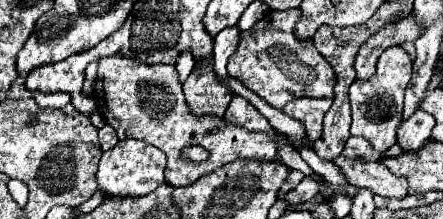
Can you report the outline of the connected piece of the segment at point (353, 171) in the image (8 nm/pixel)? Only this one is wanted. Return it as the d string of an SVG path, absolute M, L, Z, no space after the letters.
M338 156L334 160L342 172L346 174L348 182L356 188L370 188L378 196L386 198L406 198L408 196L408 180L406 176L392 176L390 168L384 168L380 162L360 162L348 160Z

